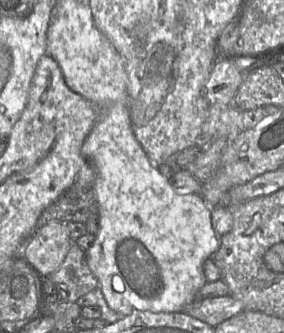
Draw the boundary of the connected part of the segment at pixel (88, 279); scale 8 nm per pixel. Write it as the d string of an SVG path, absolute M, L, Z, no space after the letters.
M73 242L61 266L47 276L55 285L61 301L76 302L98 287L98 280L87 265L85 252Z

